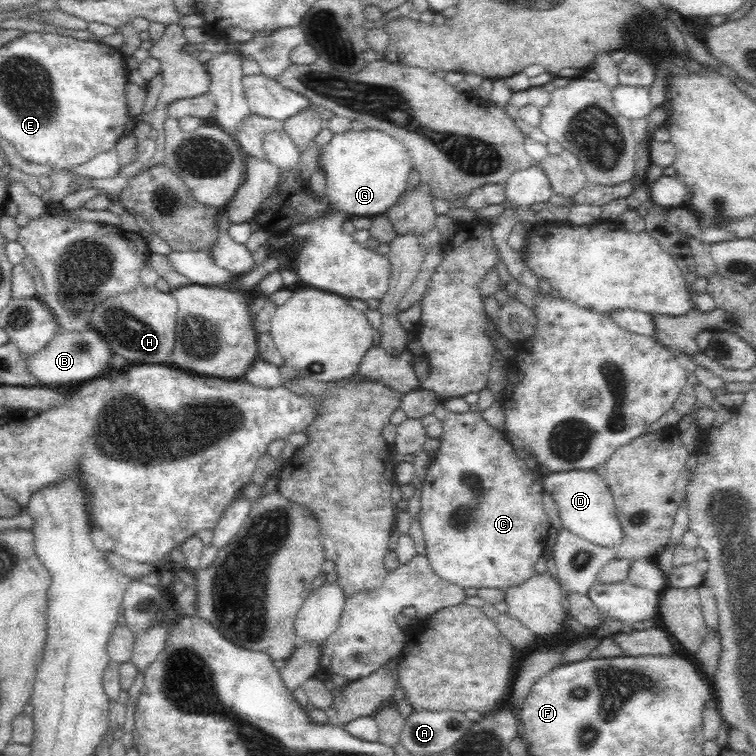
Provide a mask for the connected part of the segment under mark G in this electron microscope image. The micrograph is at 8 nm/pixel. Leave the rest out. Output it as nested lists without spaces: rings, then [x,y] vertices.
[[[367,128],[347,130],[335,134],[323,145],[318,165],[326,175],[324,194],[328,200],[348,217],[374,217],[385,213],[406,191],[411,159],[402,143],[389,134]]]

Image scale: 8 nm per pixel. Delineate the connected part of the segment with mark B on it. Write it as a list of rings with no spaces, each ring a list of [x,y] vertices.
[[[93,329],[84,332],[56,332],[44,350],[25,356],[30,375],[44,386],[74,384],[94,379],[108,369],[112,362],[112,349],[100,333]]]

